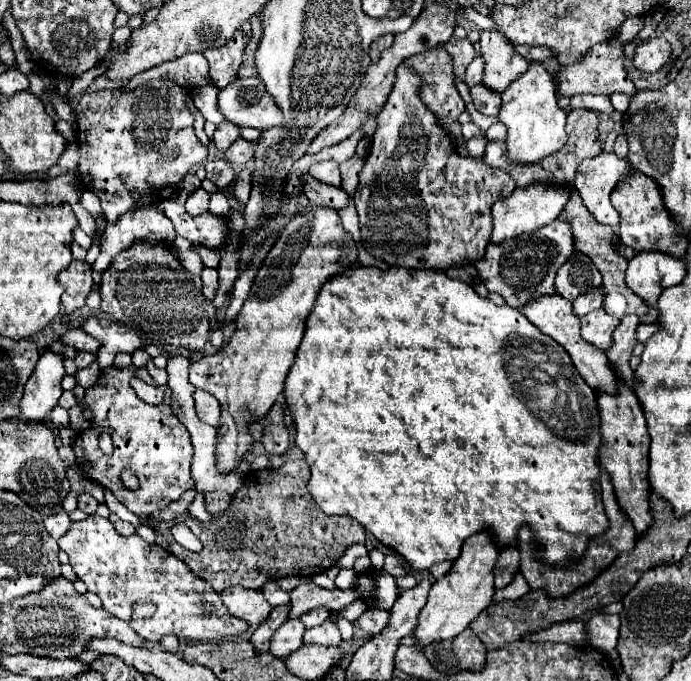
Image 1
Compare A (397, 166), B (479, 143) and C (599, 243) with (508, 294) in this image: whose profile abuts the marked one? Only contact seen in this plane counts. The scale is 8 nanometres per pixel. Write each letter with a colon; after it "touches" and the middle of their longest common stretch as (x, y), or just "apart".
A: touches (481, 254)
B: apart
C: touches (571, 231)

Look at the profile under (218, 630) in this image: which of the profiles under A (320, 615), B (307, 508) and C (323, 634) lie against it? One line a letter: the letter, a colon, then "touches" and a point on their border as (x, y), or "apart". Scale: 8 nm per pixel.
A: apart
B: touches (200, 577)
C: apart

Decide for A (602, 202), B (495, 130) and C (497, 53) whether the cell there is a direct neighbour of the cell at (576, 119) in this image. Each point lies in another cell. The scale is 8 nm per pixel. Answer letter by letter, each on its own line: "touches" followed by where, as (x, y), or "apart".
A: touches (580, 163)
B: apart
C: apart

